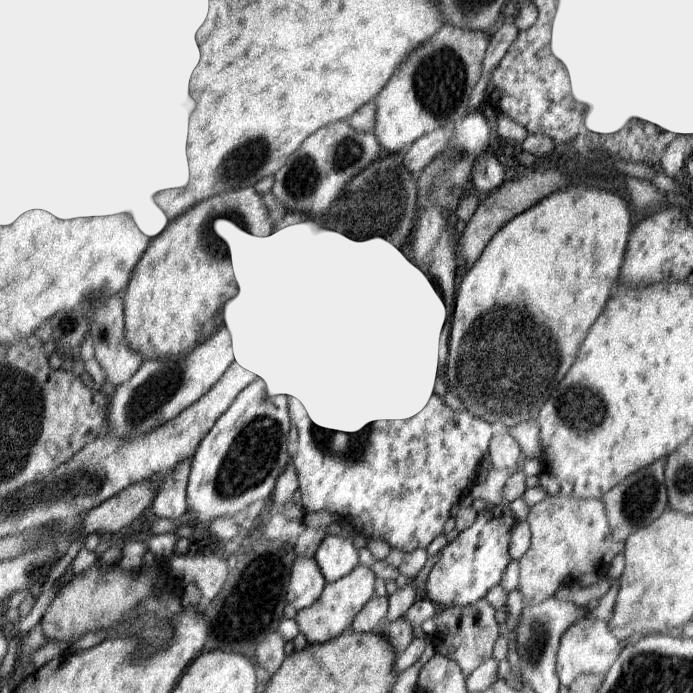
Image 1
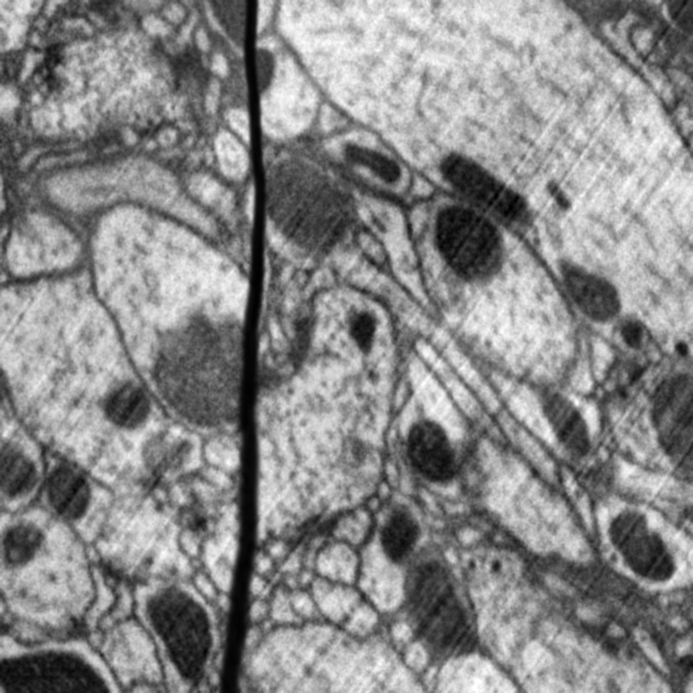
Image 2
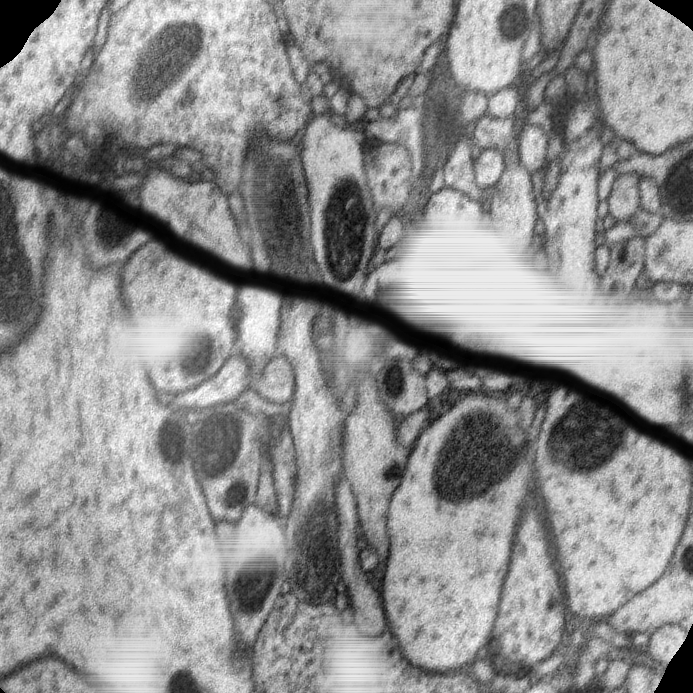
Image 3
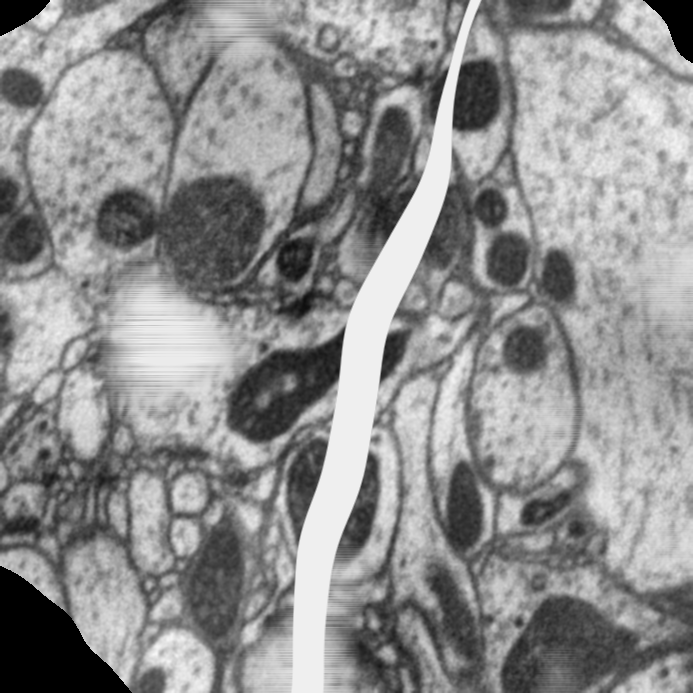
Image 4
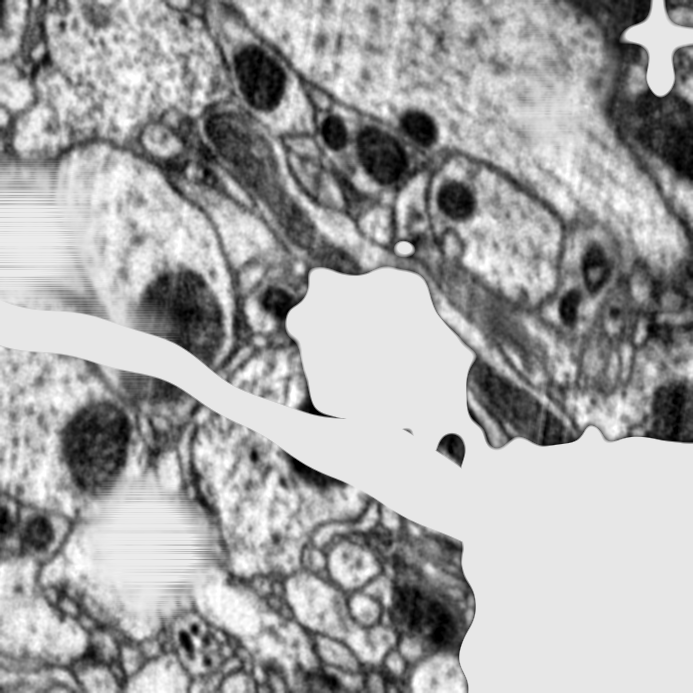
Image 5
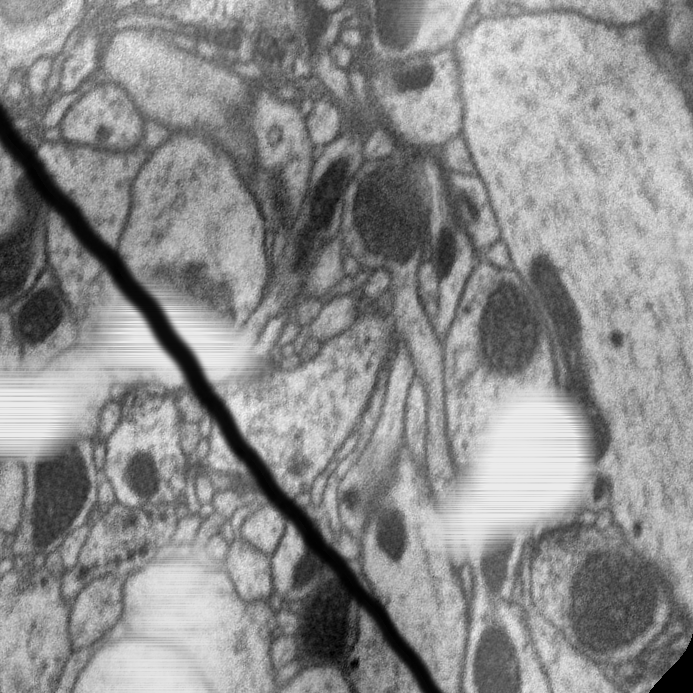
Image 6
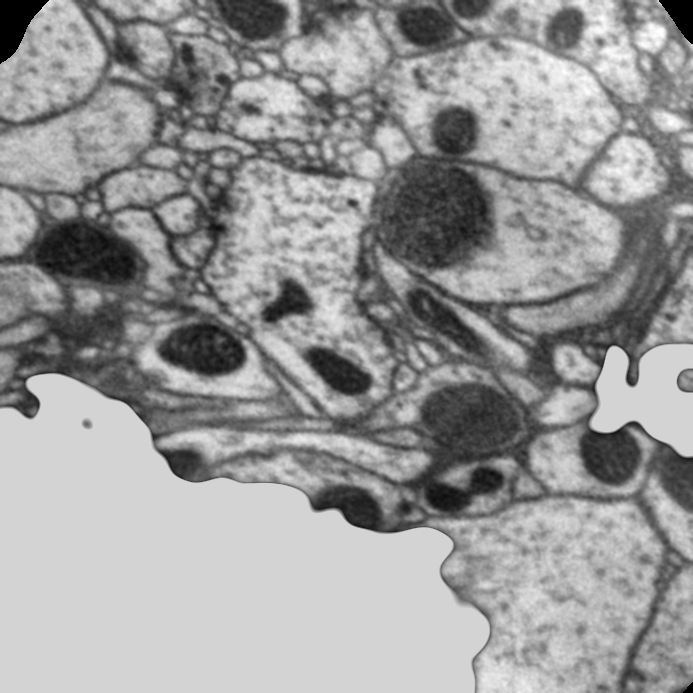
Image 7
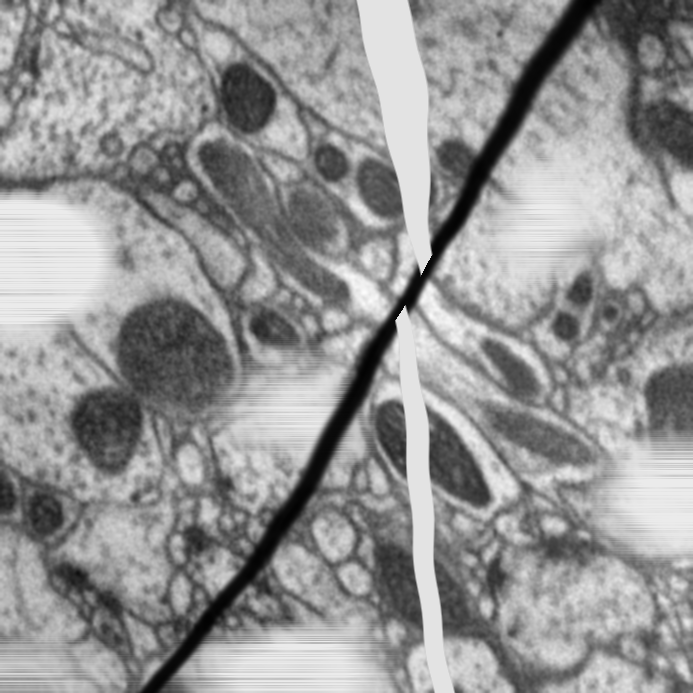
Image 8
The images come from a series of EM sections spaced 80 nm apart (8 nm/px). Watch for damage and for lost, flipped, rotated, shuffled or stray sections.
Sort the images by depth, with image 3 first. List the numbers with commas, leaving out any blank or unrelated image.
3, 5, 8, 4, 1, 7, 2, 6

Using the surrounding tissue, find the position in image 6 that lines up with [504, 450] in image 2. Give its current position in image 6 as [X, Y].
[425, 528]

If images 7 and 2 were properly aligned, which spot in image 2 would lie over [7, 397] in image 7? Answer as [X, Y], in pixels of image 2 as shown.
[597, 571]

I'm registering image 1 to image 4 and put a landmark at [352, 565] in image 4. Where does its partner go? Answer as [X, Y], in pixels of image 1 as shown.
[202, 505]

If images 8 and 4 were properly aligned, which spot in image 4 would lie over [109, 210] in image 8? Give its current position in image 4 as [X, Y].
[283, 86]

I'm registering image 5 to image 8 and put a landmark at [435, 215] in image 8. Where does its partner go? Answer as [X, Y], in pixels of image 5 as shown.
[414, 183]

